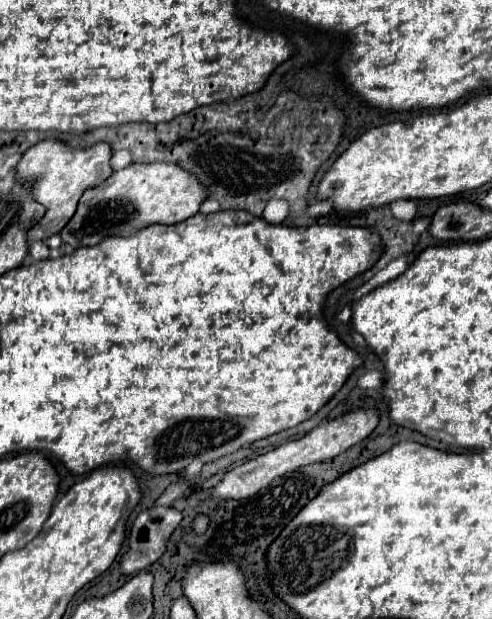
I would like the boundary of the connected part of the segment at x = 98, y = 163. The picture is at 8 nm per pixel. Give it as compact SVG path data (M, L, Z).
M44 140L34 144L32 148L28 148L20 162L16 164L16 180L20 184L30 184L30 194L36 202L40 202L42 206L46 206L44 216L40 218L40 222L36 226L30 228L28 232L28 240L36 242L36 240L44 240L48 234L58 234L66 222L72 218L76 204L80 200L80 194L86 188L98 186L104 178L110 176L110 160L112 152L110 146L106 142L100 142L92 148L84 148L84 150L70 150L66 148L62 142L58 140Z

